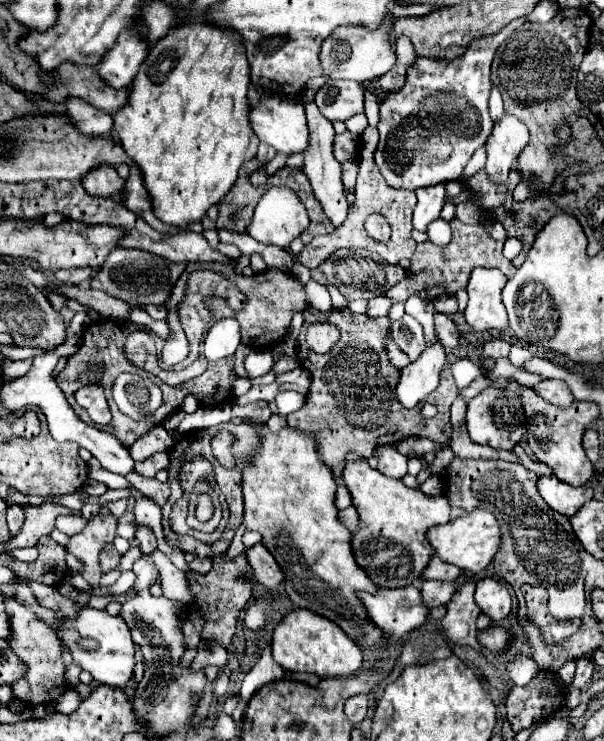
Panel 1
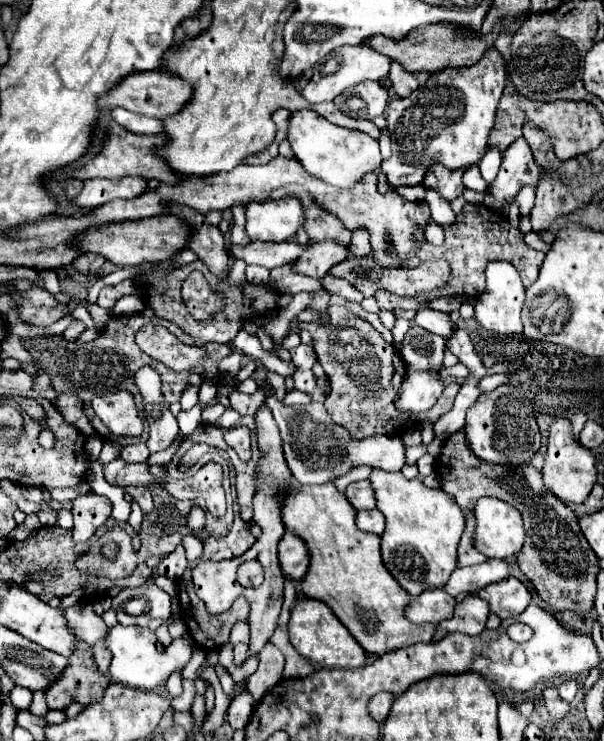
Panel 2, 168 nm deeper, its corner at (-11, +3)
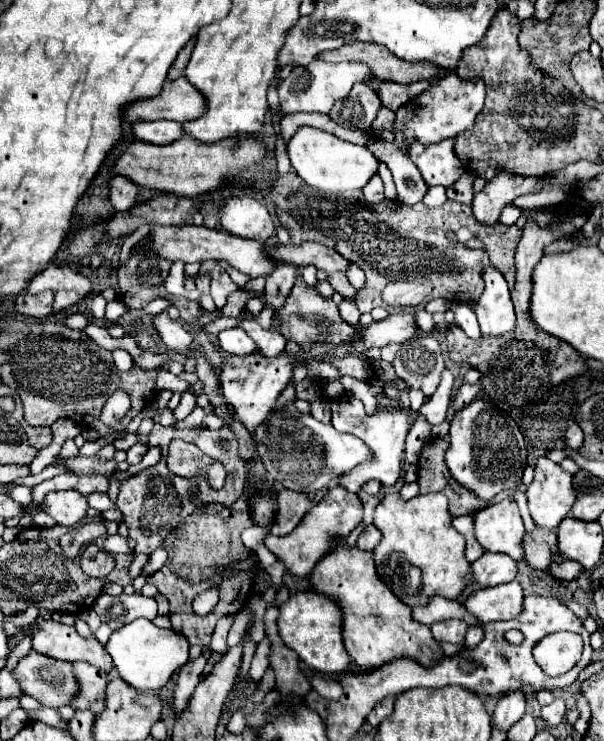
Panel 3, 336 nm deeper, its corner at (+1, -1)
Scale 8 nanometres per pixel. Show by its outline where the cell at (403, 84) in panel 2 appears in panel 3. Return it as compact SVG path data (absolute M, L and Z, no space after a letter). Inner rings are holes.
M421 80L411 85L398 85L398 83L388 83L382 81L378 85L378 97L384 107L396 111L400 105L406 105L414 97L419 96L426 91L431 85L428 80Z

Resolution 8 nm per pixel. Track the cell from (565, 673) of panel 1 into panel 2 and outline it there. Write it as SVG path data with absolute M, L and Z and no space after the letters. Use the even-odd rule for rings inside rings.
M564 679L564 681L558 685L560 697L562 697L564 701L568 701L568 703L570 703L570 701L576 697L578 689L580 689L580 683L578 683L576 679Z

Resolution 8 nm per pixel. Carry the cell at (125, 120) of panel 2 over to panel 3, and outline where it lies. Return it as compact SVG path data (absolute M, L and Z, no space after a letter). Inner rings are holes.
M144 121L132 125L134 135L140 141L148 141L152 145L168 145L172 141L178 141L184 137L184 125L176 121Z

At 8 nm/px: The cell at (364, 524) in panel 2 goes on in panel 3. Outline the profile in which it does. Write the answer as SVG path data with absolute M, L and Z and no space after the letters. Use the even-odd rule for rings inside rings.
M368 525L358 537L358 547L362 551L374 551L374 547L380 543L380 539L382 539L382 533L374 525Z

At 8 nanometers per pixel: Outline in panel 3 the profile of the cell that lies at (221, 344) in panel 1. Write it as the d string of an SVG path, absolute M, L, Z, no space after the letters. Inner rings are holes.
M242 327L224 329L218 333L218 345L226 355L248 355L256 351L256 343L246 335Z

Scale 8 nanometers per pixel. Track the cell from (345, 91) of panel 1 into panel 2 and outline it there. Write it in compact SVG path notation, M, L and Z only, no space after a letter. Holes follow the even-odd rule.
M364 81L354 89L346 89L334 99L334 105L348 117L374 119L384 113L388 103L388 91L376 81Z

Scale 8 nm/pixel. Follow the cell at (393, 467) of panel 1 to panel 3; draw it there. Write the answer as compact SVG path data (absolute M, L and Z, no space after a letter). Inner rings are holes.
M294 405L268 413L266 421L254 429L254 441L268 479L284 489L300 493L314 493L330 487L336 477L370 457L368 447L358 437L340 433L332 427L332 423L324 425L312 415L300 413Z

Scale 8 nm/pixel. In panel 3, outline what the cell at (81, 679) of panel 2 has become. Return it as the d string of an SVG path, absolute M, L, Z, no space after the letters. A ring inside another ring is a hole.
M84 661L74 663L74 675L80 683L80 695L72 701L74 709L88 709L92 713L104 711L104 697L106 697L106 673L88 665Z

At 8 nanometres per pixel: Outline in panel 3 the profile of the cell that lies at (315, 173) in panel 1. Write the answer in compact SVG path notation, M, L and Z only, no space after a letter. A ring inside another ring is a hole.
M352 263L352 267L348 267L348 271L346 271L346 277L352 283L352 287L356 289L356 293L362 291L362 287L364 287L364 271L358 265Z

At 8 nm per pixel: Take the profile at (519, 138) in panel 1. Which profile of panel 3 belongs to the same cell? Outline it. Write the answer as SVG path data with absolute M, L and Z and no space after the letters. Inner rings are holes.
M498 173L492 181L486 183L484 191L474 195L472 213L476 221L480 221L480 225L494 225L498 223L498 217L508 203L512 203L520 195L536 193L540 189L542 189L542 179Z

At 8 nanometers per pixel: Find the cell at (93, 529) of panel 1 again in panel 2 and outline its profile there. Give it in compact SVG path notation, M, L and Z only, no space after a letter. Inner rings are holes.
M80 495L74 499L74 541L88 541L98 527L104 527L112 515L112 501L100 495Z

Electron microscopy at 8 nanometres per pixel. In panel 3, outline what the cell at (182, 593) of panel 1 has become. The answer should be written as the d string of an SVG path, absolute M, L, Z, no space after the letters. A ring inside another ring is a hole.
M90 493L90 497L86 497L86 499L88 499L88 507L92 507L92 509L96 509L96 511L106 511L106 509L110 509L110 507L116 507L116 505L108 499L106 493Z

